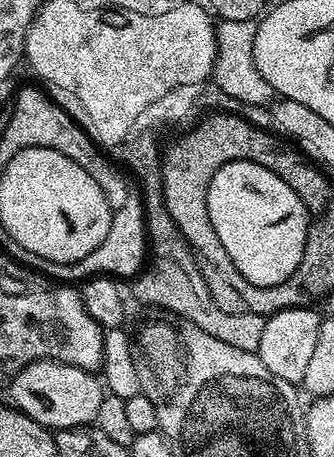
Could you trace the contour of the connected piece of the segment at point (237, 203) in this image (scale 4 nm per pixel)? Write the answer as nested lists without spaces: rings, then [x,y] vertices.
[[[230,161],[213,175],[207,192],[209,219],[217,231],[233,267],[261,288],[273,287],[289,279],[298,269],[305,251],[309,210],[297,191],[258,161]]]

